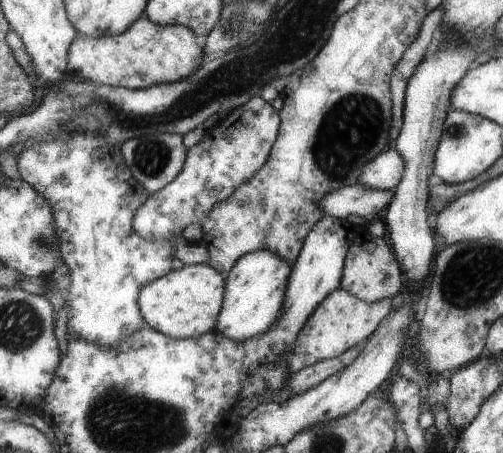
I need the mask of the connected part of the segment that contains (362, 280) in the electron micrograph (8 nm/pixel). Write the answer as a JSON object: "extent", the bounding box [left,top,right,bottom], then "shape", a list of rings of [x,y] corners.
{"extent":[340,229,405,303],"shape":[[[364,229],[357,230],[352,238],[340,288],[348,290],[357,298],[370,303],[399,296],[403,286],[405,286],[403,284],[403,271],[388,238],[386,236],[369,236]]]}

